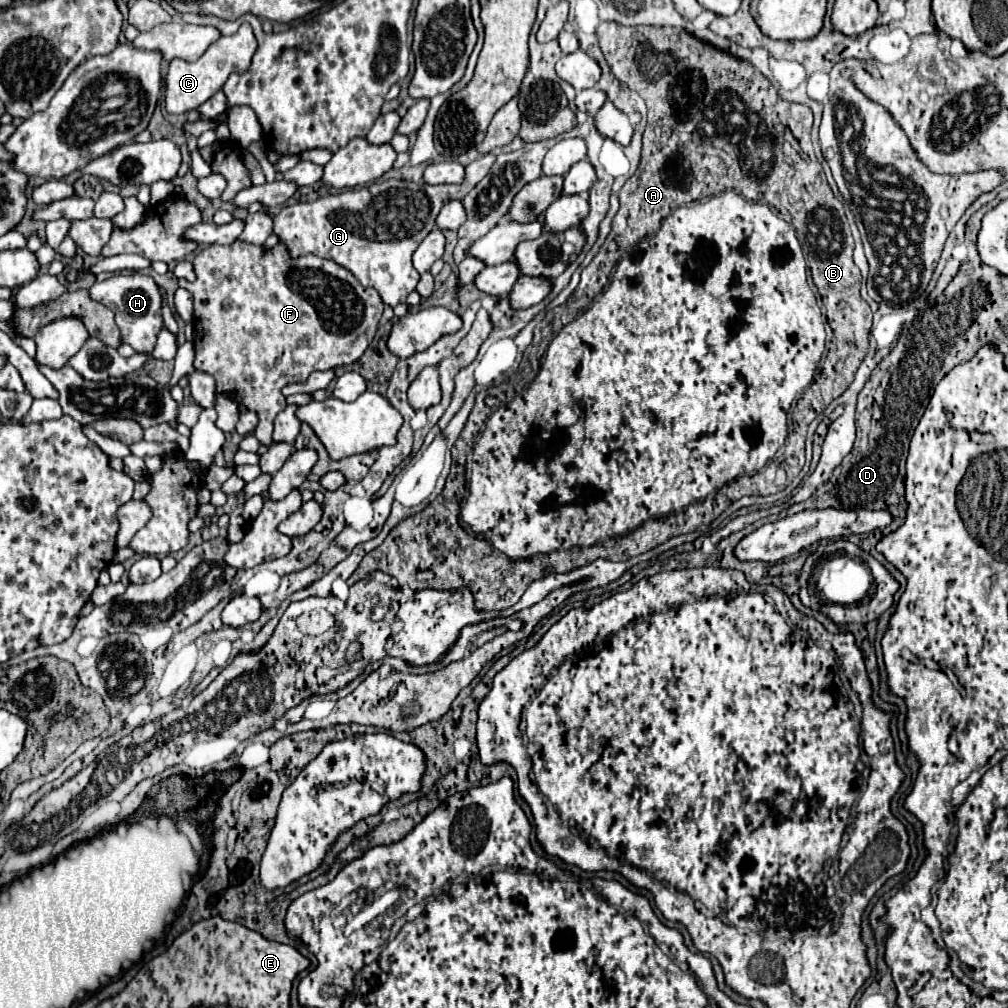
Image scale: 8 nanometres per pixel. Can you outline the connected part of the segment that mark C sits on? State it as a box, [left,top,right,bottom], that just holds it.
[165,23,257,113]

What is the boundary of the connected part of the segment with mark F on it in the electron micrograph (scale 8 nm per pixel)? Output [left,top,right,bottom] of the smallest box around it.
[179,239,383,447]

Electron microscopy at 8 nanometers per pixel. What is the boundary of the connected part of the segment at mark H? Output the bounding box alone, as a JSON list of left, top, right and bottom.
[89,273,163,355]

